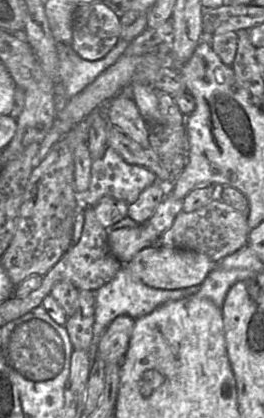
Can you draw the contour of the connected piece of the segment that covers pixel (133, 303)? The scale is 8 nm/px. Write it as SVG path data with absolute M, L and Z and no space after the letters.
M122 265L115 277L95 292L95 321L92 343L99 341L108 325L119 315L126 314L133 319L137 319L151 313L167 302L195 295L199 289L200 285L174 290L150 287L134 277L129 269Z

